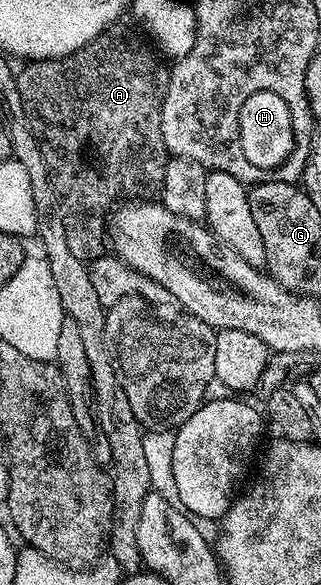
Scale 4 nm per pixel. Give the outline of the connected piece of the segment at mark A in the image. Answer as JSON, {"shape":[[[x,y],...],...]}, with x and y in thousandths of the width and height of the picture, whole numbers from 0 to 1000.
{"shape":[[[352,43],[293,63],[255,84],[218,91],[190,101],[118,101],[72,109],[50,130],[56,159],[69,173],[69,186],[93,207],[93,221],[106,221],[106,234],[131,255],[131,268],[150,284],[162,323],[174,332],[174,350],[193,371],[193,386],[206,390],[206,414],[231,439],[283,446],[312,441],[330,429],[330,373],[343,364],[343,347],[361,350],[377,344],[474,344],[495,335],[517,309],[517,282],[530,270],[517,255],[517,241],[505,241],[505,179],[523,150],[526,116],[498,109],[502,96],[470,80],[461,82],[411,53],[383,53],[374,43]]]}

